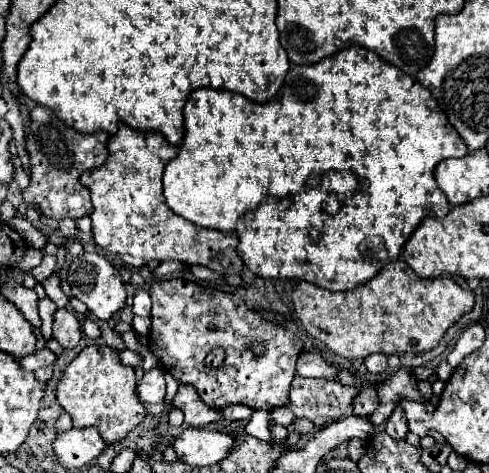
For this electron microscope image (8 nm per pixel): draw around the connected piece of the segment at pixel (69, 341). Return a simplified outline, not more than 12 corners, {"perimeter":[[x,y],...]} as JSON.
{"perimeter":[[56,310],[54,338],[78,346],[82,324],[72,310]]}

